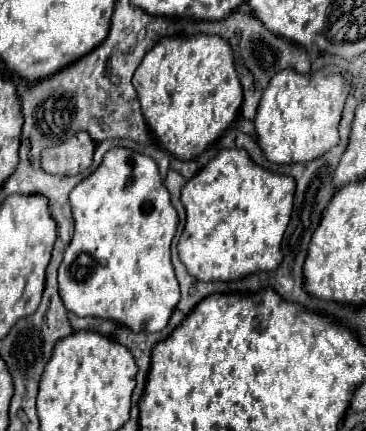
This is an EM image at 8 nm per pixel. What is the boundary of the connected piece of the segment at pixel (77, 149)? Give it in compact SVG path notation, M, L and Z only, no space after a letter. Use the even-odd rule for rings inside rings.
M78 132L66 142L46 148L40 156L40 166L48 174L72 176L84 172L92 164L94 142L86 132Z

